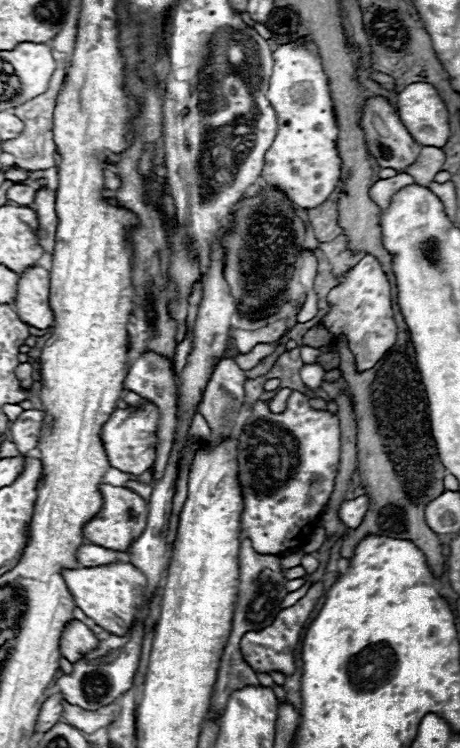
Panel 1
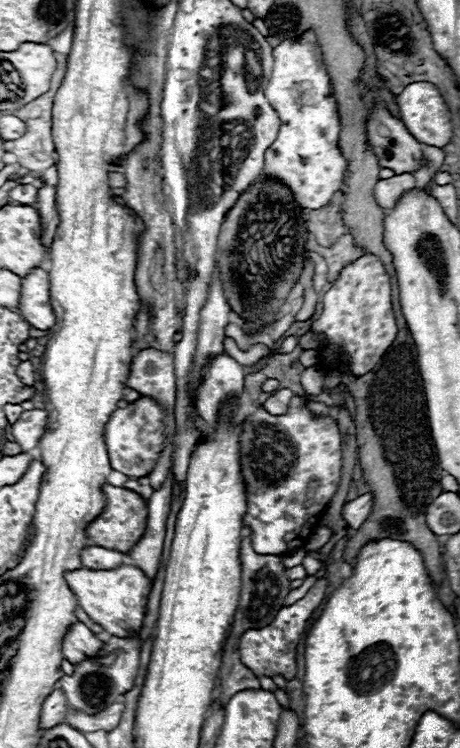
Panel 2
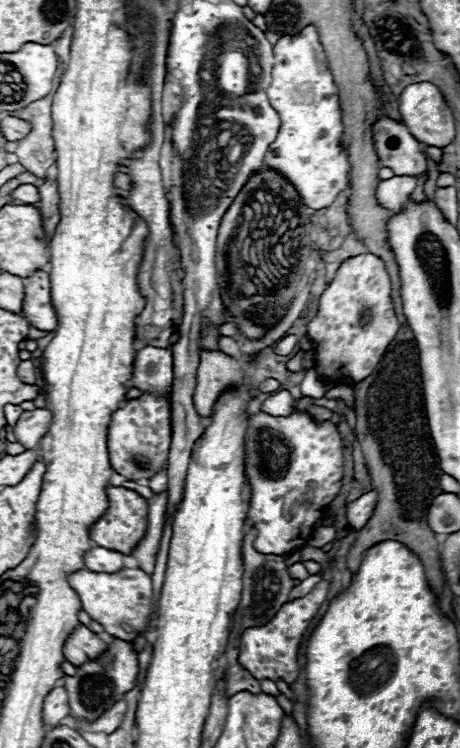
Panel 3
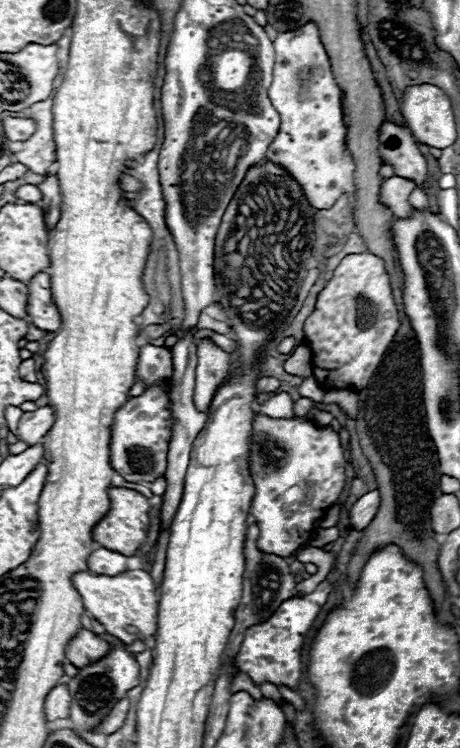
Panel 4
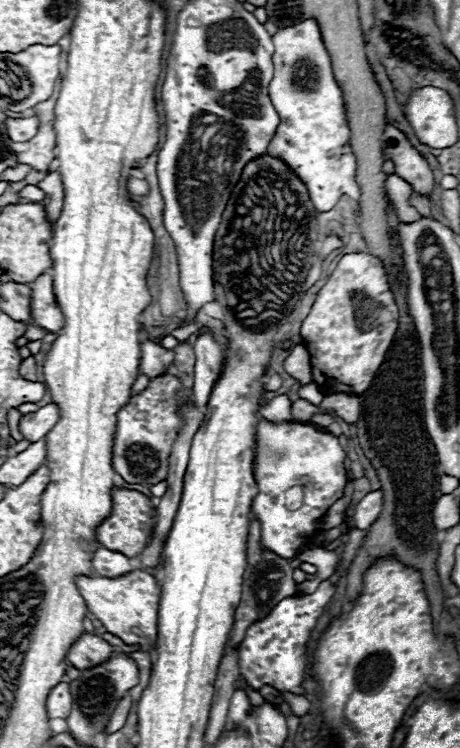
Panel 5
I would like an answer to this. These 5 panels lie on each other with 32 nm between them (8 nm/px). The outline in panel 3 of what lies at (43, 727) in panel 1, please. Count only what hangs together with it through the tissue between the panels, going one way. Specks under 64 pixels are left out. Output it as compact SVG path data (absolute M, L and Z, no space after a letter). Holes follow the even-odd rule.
M62 686L60 688L54 688L46 696L46 700L44 700L44 706L42 706L42 722L44 722L44 726L54 726L62 718L66 718L68 712L70 712L70 706L68 706L66 690Z

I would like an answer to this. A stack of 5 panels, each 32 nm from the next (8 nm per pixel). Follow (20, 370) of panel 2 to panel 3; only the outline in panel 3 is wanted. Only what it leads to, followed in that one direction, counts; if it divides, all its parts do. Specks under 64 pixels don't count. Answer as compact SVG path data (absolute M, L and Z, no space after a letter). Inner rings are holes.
M24 360L24 362L20 362L20 366L18 366L18 376L20 376L20 380L26 382L26 384L34 384L34 382L36 382L32 360Z

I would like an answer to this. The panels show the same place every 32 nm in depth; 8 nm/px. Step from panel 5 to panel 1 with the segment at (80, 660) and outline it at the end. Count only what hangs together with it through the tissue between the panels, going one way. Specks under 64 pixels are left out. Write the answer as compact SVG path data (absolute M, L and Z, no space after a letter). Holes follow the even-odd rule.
M72 620L66 624L62 636L60 636L60 654L74 664L82 652L90 652L98 644L98 638L88 630L80 620Z

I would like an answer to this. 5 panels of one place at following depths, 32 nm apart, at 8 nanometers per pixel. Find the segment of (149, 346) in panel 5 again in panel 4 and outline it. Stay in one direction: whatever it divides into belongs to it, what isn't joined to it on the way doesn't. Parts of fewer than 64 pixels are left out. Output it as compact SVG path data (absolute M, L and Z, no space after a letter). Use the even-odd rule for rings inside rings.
M146 344L140 348L136 364L136 382L144 380L146 388L152 384L164 386L172 378L172 352L168 348Z

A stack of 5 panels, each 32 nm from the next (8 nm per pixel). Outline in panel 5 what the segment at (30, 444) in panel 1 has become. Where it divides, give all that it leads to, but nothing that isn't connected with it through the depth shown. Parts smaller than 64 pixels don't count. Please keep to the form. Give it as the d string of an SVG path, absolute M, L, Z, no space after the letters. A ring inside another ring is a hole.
M46 404L40 410L22 416L20 434L24 440L34 444L34 442L42 440L56 422L58 422L58 408L54 404Z

